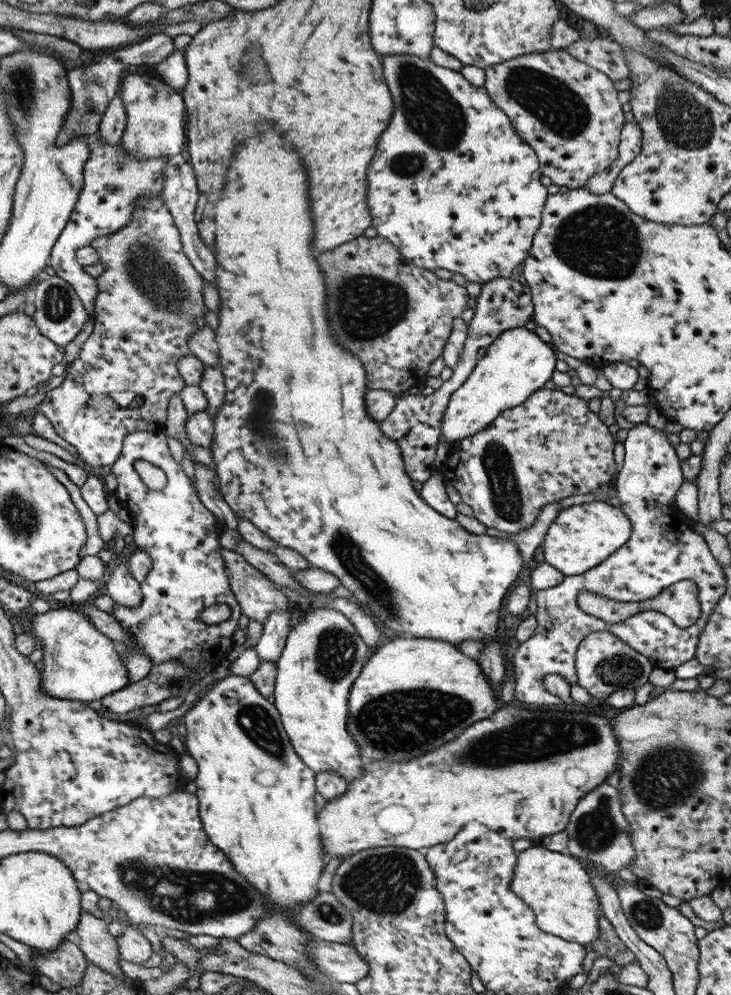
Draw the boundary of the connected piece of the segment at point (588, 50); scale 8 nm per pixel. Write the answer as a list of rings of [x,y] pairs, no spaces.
[[[600,35],[594,40],[577,40],[566,46],[565,50],[577,60],[600,70],[612,82],[623,80],[629,76],[626,58],[621,47],[610,37]]]

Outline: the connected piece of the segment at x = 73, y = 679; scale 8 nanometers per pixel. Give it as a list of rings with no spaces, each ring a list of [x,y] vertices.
[[[64,605],[58,609],[49,609],[45,613],[33,613],[28,619],[30,634],[38,639],[38,647],[43,650],[41,656],[40,688],[51,698],[61,700],[81,700],[89,702],[91,700],[103,698],[103,696],[121,690],[125,685],[129,685],[126,666],[121,661],[121,656],[117,646],[104,634],[101,634],[82,612],[78,612],[72,606]]]

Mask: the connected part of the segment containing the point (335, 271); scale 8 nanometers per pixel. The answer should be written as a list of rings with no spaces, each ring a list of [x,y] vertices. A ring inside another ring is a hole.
[[[359,236],[344,242],[316,258],[323,275],[326,317],[332,338],[346,352],[355,355],[365,373],[365,389],[385,390],[393,395],[423,386],[429,364],[442,354],[454,318],[467,307],[467,291],[450,279],[439,279],[433,271],[417,268],[384,238]]]

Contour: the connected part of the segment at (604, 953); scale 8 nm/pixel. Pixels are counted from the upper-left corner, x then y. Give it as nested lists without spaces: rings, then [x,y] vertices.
[[[599,914],[599,936],[595,942],[583,946],[587,951],[594,950],[599,958],[609,958],[619,969],[625,964],[636,962],[636,956],[617,937],[613,926],[605,916]]]

